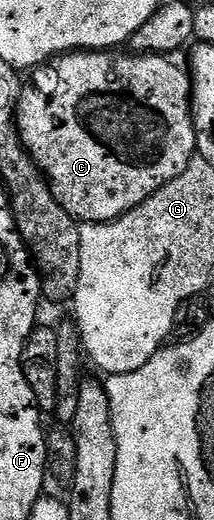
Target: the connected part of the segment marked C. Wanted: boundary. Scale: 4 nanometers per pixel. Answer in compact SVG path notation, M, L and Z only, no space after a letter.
M111 50L106 51L73 51L65 53L33 70L31 72L32 80L23 84L20 92L20 102L16 113L16 126L20 128L20 140L24 142L24 147L28 150L32 160L36 166L44 173L44 178L48 180L48 185L51 187L56 200L62 205L62 209L66 209L66 213L72 216L73 219L79 221L81 224L86 223L110 223L113 219L122 217L130 209L134 209L138 205L142 205L142 201L146 201L158 189L162 189L162 185L166 185L170 181L174 181L174 177L178 177L185 169L186 165L190 165L190 161L197 154L196 150L196 125L192 118L192 81L187 70L184 71L180 67L175 67L171 62L171 58L162 55L137 55L135 53L127 53L128 55L116 55L120 53L113 53Z

